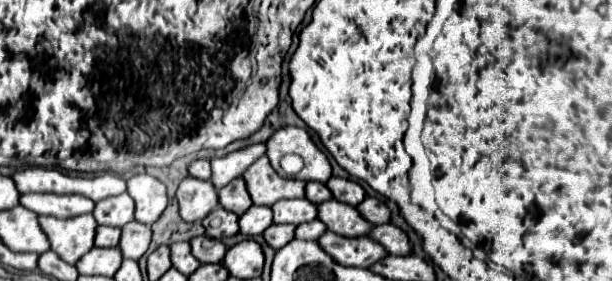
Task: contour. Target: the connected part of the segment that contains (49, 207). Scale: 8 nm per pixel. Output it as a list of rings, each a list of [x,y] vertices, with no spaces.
[[[27,193],[21,195],[21,205],[37,215],[55,215],[59,219],[93,213],[95,203],[79,195],[55,195],[55,193]]]

